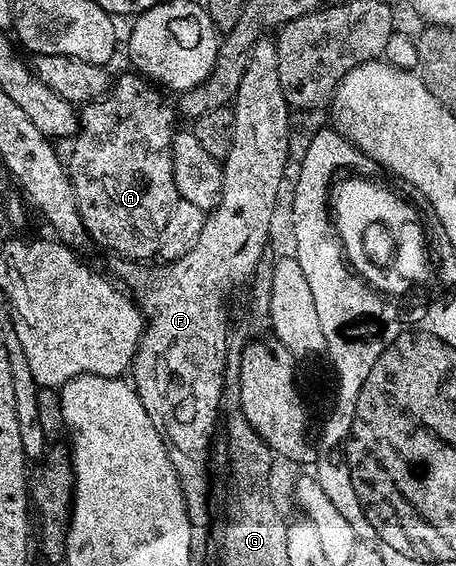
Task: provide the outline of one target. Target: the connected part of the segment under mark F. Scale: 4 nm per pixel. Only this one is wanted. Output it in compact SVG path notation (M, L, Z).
M260 37L255 40L255 44L251 47L251 52L247 54L247 64L241 73L241 81L237 85L235 94L239 99L233 104L235 125L232 133L232 145L226 158L224 158L221 163L223 168L223 184L221 185L219 201L211 208L205 225L201 229L201 237L197 237L197 245L193 245L193 249L189 249L189 253L185 253L185 257L174 261L167 261L159 265L163 267L155 267L152 271L137 272L135 275L135 291L133 290L133 298L145 320L143 336L139 339L138 349L135 350L135 361L133 364L135 379L133 378L133 386L135 392L141 397L141 405L145 405L145 413L149 417L149 421L153 421L157 433L168 446L167 452L171 458L173 469L179 474L179 484L183 490L183 499L187 502L187 516L191 522L191 530L196 540L206 537L207 526L211 523L211 507L207 504L207 498L211 495L211 479L207 476L207 458L211 455L211 438L215 435L215 426L218 428L221 423L220 403L223 399L225 347L226 341L229 338L229 332L227 332L227 311L223 306L227 303L227 294L229 294L242 279L249 278L250 275L254 273L255 266L262 261L263 255L265 256L265 250L268 248L268 241L264 238L264 231L267 228L268 216L271 216L270 207L272 202L280 201L281 199L279 186L283 183L283 170L287 167L287 150L291 147L291 128L293 128L293 125L292 122L284 118L284 100L283 94L281 93L281 77L277 73L277 49L275 48L274 38Z

